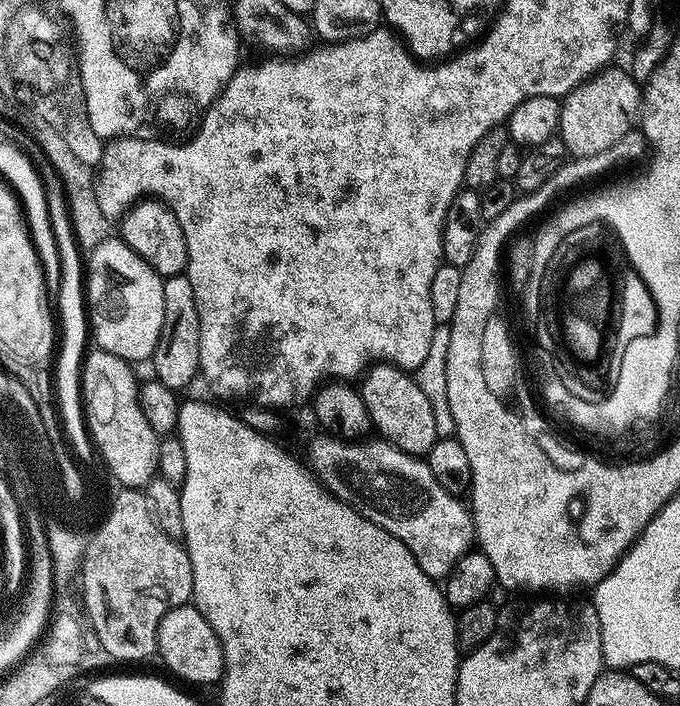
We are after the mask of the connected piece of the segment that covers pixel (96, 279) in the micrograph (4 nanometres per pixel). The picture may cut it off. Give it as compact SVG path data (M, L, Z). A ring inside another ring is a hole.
M86 274L86 315L90 325L90 336L95 347L106 350L118 358L129 362L136 360L151 361L154 350L158 346L158 334L162 334L162 300L148 300L148 302L134 302L126 300L126 294L116 290L118 280L110 274Z

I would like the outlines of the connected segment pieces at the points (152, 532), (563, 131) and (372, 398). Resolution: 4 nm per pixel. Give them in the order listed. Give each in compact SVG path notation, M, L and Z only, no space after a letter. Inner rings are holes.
M125 488L122 490L125 496L122 498L122 502L117 502L116 512L111 512L111 521L107 524L107 527L100 537L94 540L92 544L92 552L87 554L88 566L84 571L84 579L82 581L82 599L84 602L84 611L88 618L88 623L92 625L92 629L96 631L96 637L98 642L108 651L109 657L113 661L115 660L144 660L147 656L155 657L156 651L156 639L158 638L158 626L162 622L162 618L172 608L177 608L183 604L189 603L192 599L192 567L190 566L190 558L188 557L188 549L184 547L183 543L178 540L171 540L166 538L166 534L162 534L162 530L156 524L152 524L148 520L148 512L143 512L145 507L146 498L143 491L134 488Z
M609 66L602 69L600 72L597 72L595 76L589 78L589 80L583 80L577 88L574 89L573 92L569 92L567 96L563 97L562 103L560 105L560 127L558 129L558 134L562 138L562 142L566 146L566 150L573 157L579 156L598 156L600 152L604 152L608 147L614 146L616 142L623 135L631 133L633 131L634 126L632 123L637 123L638 117L642 112L642 88L641 85L632 77L631 71L625 70L624 72L620 68L616 68L617 66Z
M378 363L368 369L363 380L364 385L359 385L358 391L366 402L366 410L379 439L388 441L398 450L411 456L427 457L428 451L438 439L434 411L429 399L419 390L413 377L395 364Z

